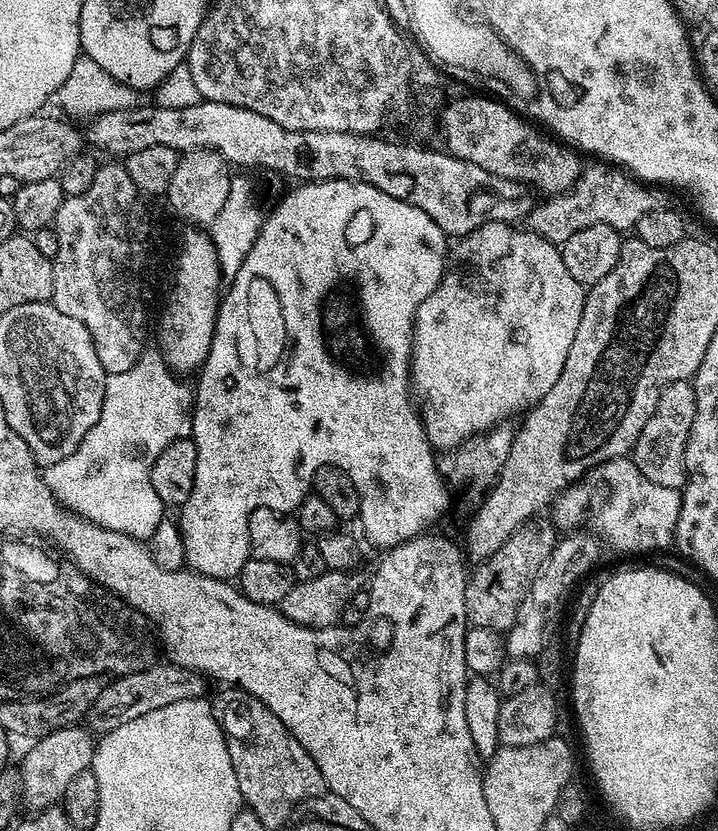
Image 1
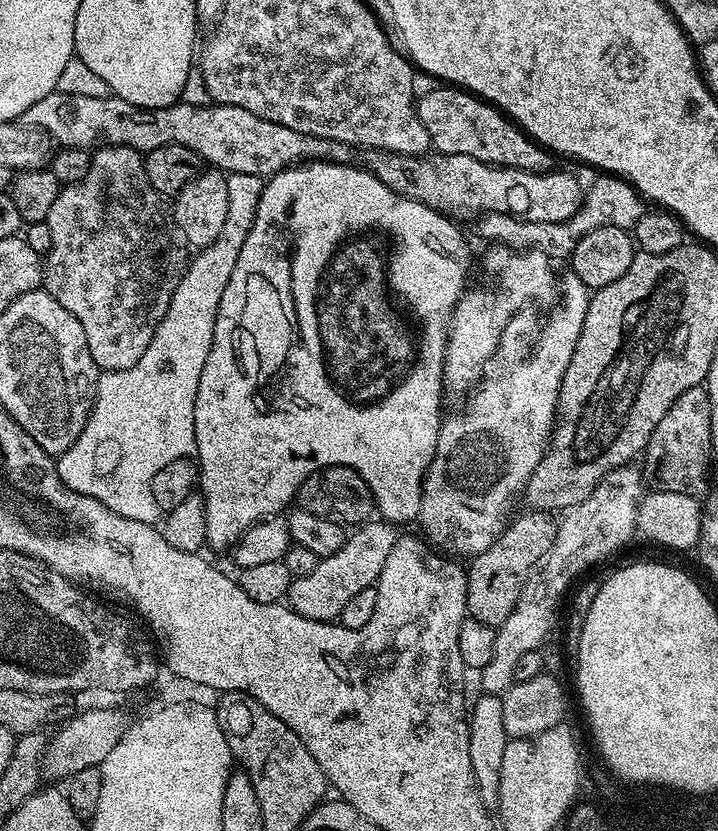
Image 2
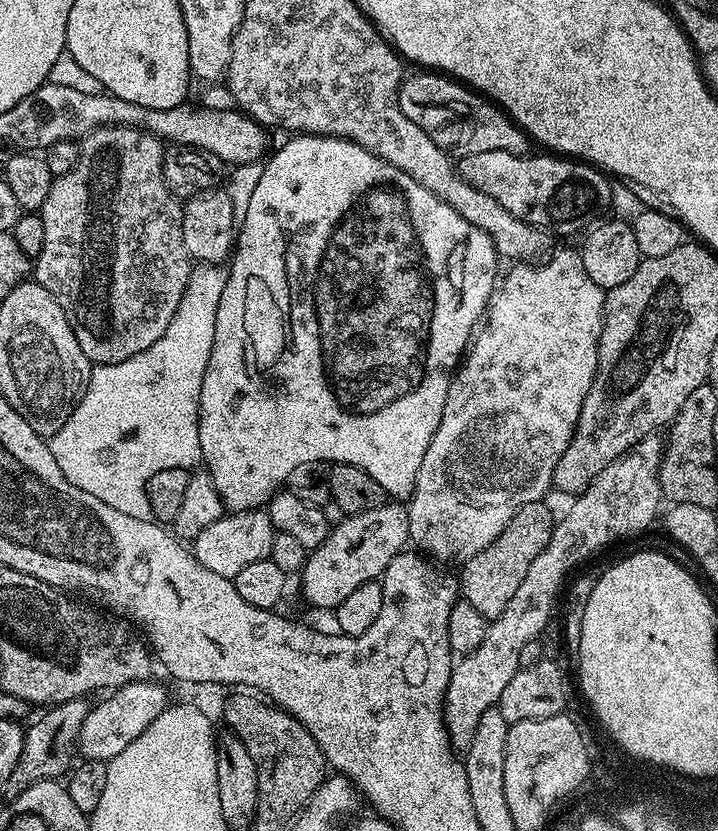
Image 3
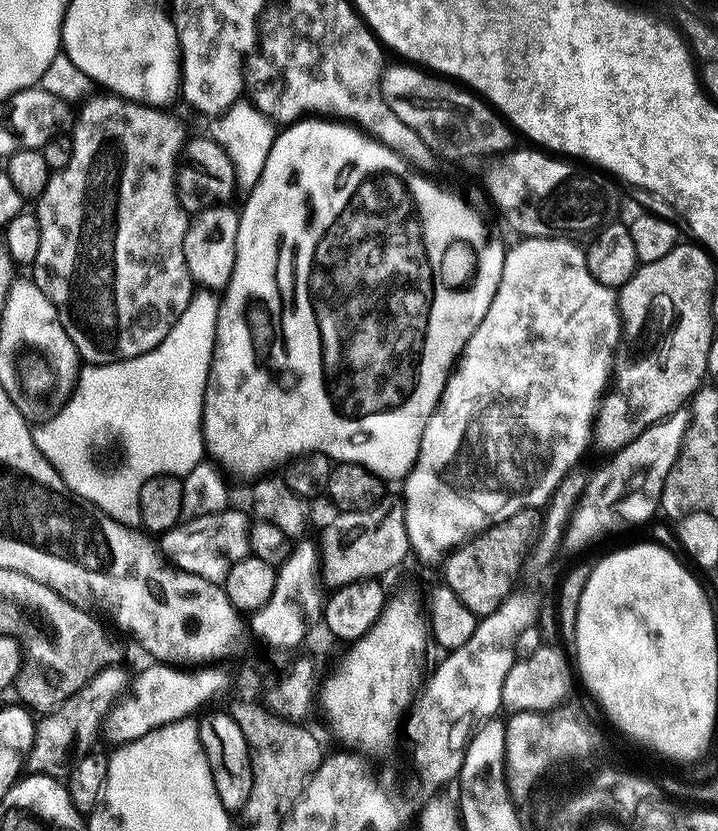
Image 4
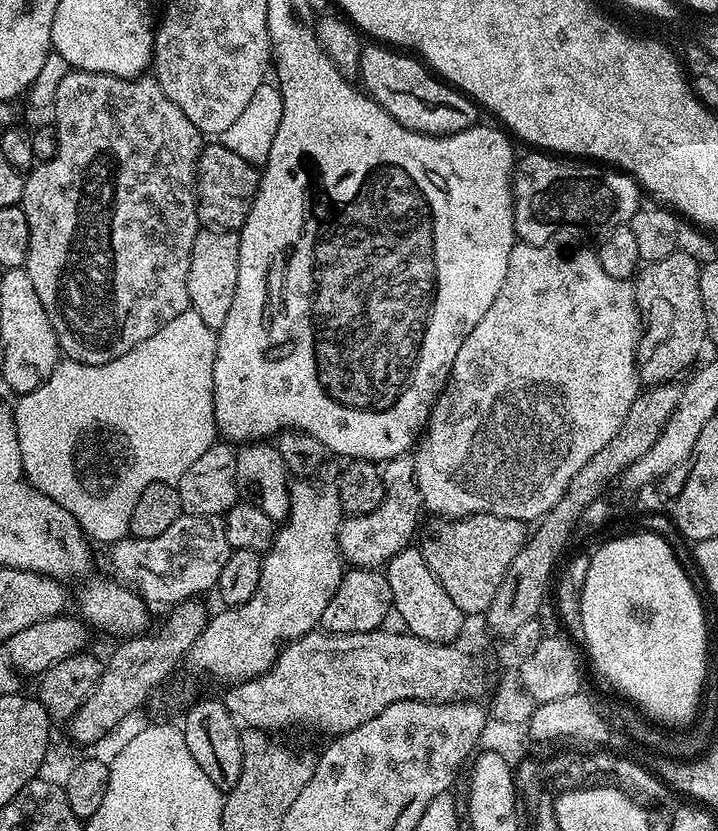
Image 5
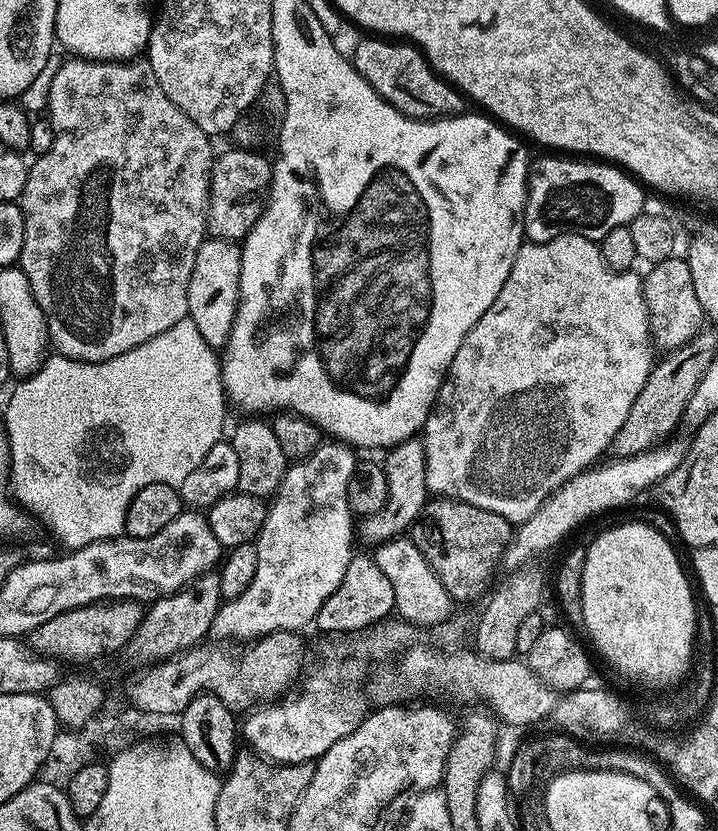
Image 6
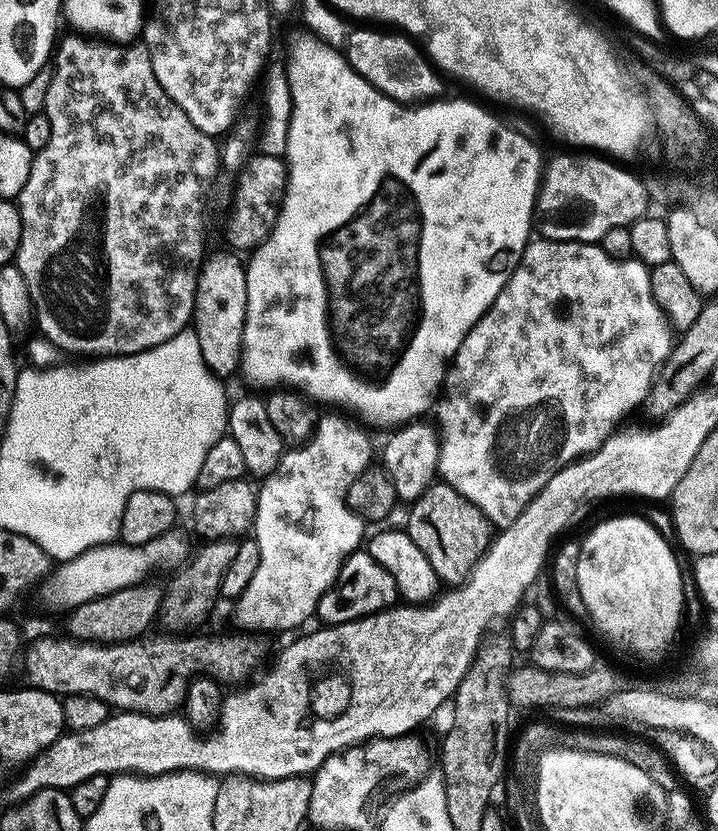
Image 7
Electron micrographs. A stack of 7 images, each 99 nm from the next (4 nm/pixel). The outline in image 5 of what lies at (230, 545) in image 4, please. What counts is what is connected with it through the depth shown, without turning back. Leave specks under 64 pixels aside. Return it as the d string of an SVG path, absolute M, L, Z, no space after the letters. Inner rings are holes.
M181 514L174 526L158 534L158 538L125 538L111 545L111 575L135 589L149 605L175 606L181 600L199 597L199 592L211 593L215 589L229 551L221 517Z

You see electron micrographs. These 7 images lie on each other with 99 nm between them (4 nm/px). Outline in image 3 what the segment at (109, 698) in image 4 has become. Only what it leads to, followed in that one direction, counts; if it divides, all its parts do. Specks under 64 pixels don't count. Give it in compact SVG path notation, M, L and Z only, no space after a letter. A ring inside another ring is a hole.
M84 698L67 700L49 707L45 711L48 712L45 716L40 716L32 725L27 725L22 742L22 754L18 754L18 762L14 762L14 770L10 770L10 778L2 790L5 797L17 796L19 792L25 792L38 782L56 780L69 771L73 763L72 752L74 756L74 749L78 744L76 735L82 730L82 722L89 707L89 701Z

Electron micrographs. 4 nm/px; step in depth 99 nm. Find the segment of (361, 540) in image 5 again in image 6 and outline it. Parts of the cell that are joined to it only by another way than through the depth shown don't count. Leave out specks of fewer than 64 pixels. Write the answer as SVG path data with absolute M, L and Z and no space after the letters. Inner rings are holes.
M419 439L404 440L387 449L382 467L386 474L388 487L388 501L378 514L363 517L358 524L358 536L365 540L369 546L385 544L388 540L403 537L412 525L420 519L420 511L430 499L426 486L426 454L423 443Z

